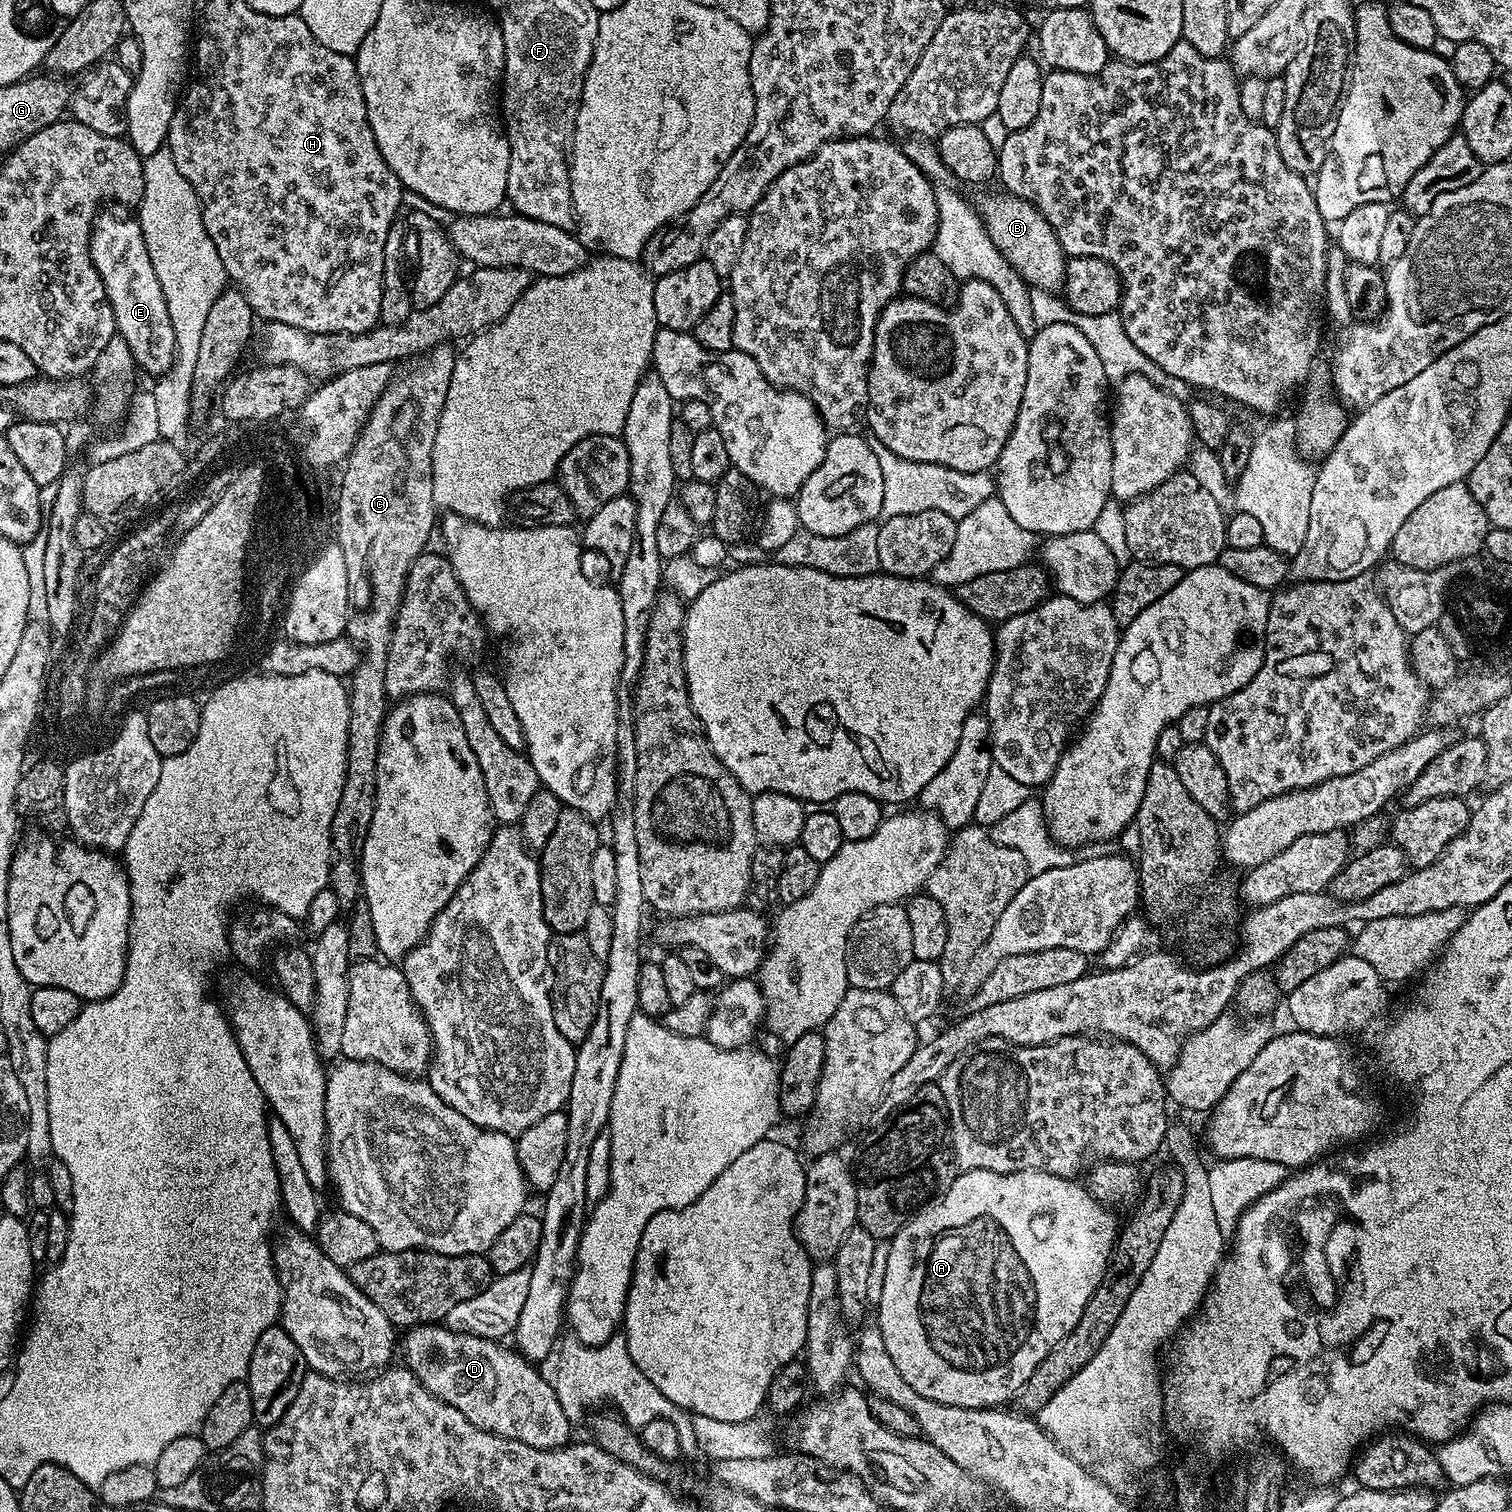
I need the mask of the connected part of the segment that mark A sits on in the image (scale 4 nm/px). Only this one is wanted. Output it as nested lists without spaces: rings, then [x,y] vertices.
[[[964,1170],[957,1175],[956,1180],[950,1186],[950,1190],[946,1190],[942,1195],[937,1196],[935,1200],[924,1204],[917,1208],[915,1212],[909,1215],[908,1221],[898,1230],[898,1234],[893,1236],[890,1243],[890,1259],[886,1262],[886,1282],[882,1282],[882,1298],[878,1305],[878,1311],[875,1323],[878,1325],[882,1339],[886,1342],[886,1354],[890,1354],[890,1359],[894,1361],[894,1366],[898,1366],[898,1374],[902,1374],[902,1378],[907,1384],[913,1388],[918,1394],[922,1394],[922,1398],[934,1398],[934,1402],[942,1402],[950,1406],[958,1406],[959,1408],[998,1408],[1007,1405],[1007,1400],[1010,1401],[1020,1392],[1035,1367],[1072,1330],[1078,1325],[1079,1318],[1082,1317],[1086,1304],[1090,1301],[1090,1296],[1094,1294],[1094,1290],[1098,1288],[1098,1284],[1102,1282],[1103,1274],[1108,1268],[1109,1261],[1112,1259],[1113,1247],[1118,1235],[1118,1223],[1116,1224],[1116,1216],[1108,1208],[1103,1208],[1101,1201],[1093,1196],[1088,1191],[1083,1183],[1075,1184],[1075,1179],[1067,1176],[1055,1176],[1049,1172],[1039,1172],[1038,1170],[1026,1170],[1025,1172],[991,1172],[990,1170]]]

